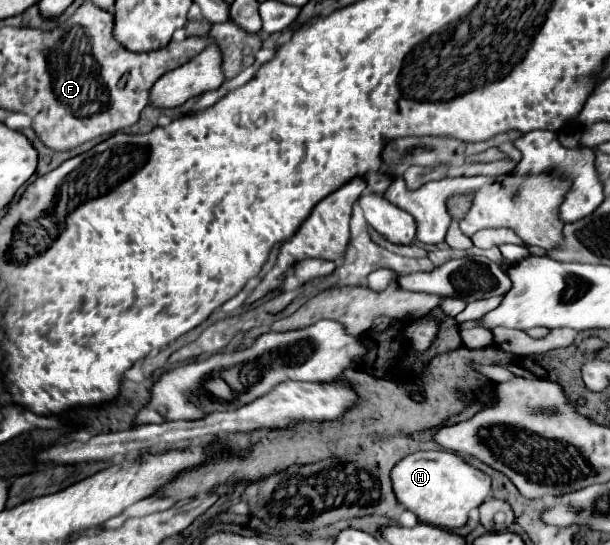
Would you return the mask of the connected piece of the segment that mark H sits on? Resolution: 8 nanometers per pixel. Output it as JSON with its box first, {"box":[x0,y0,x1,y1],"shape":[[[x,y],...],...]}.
{"box":[390,449,490,529],"shape":[[[443,449],[406,455],[392,467],[390,481],[394,495],[398,495],[398,503],[404,509],[416,513],[418,521],[442,529],[462,527],[468,521],[468,511],[484,503],[490,495],[488,475],[462,461],[456,453]]]}

